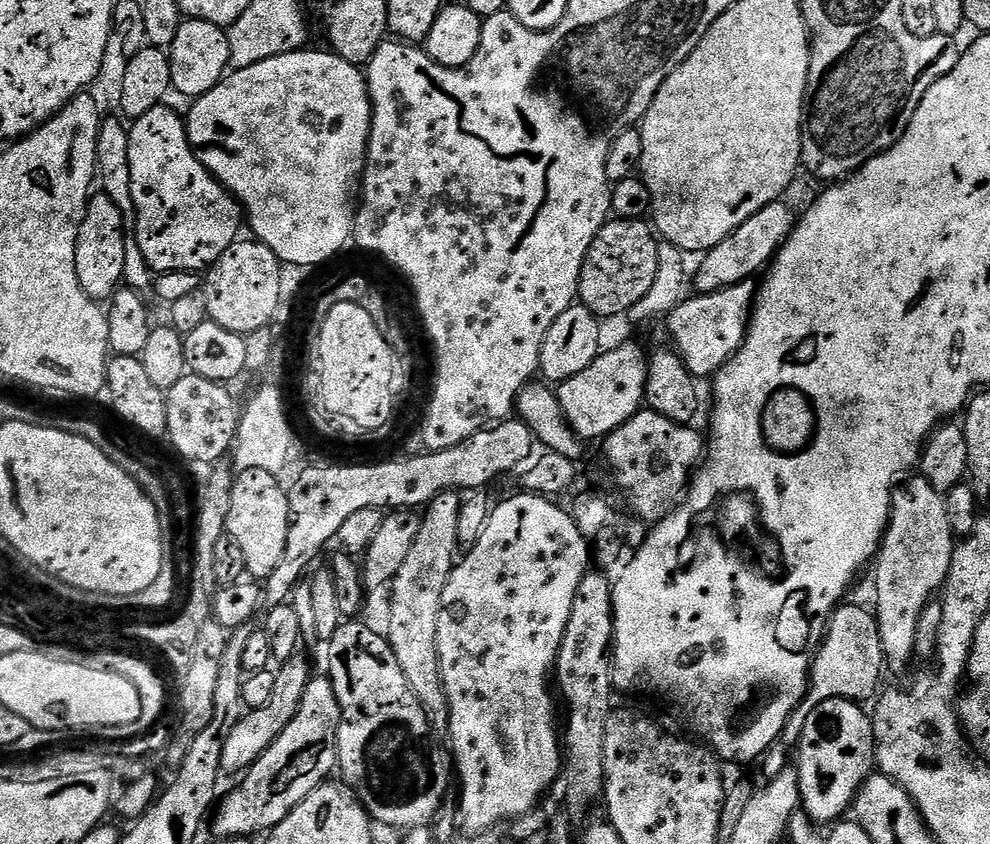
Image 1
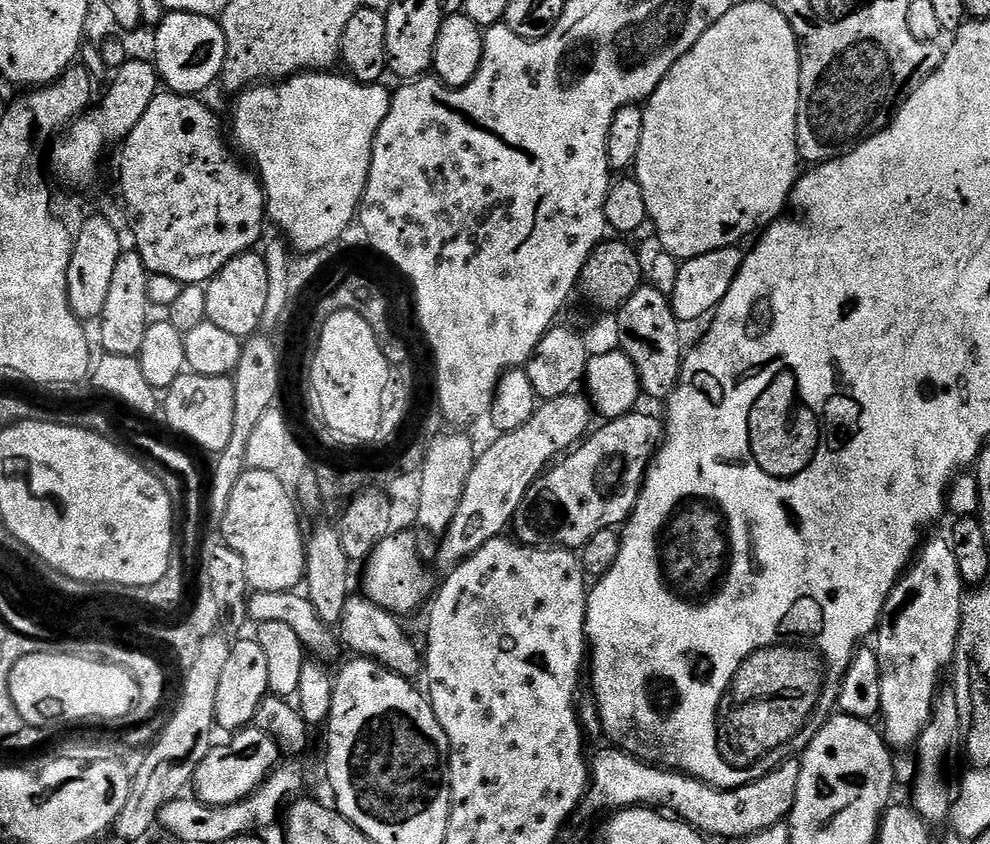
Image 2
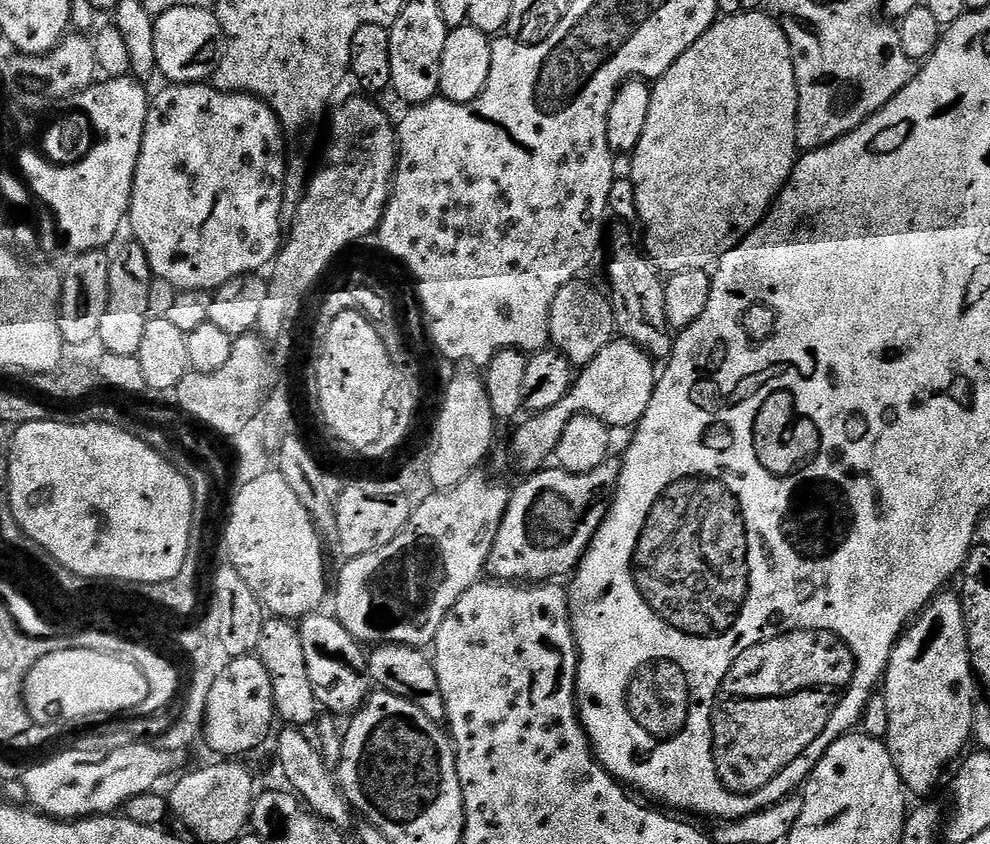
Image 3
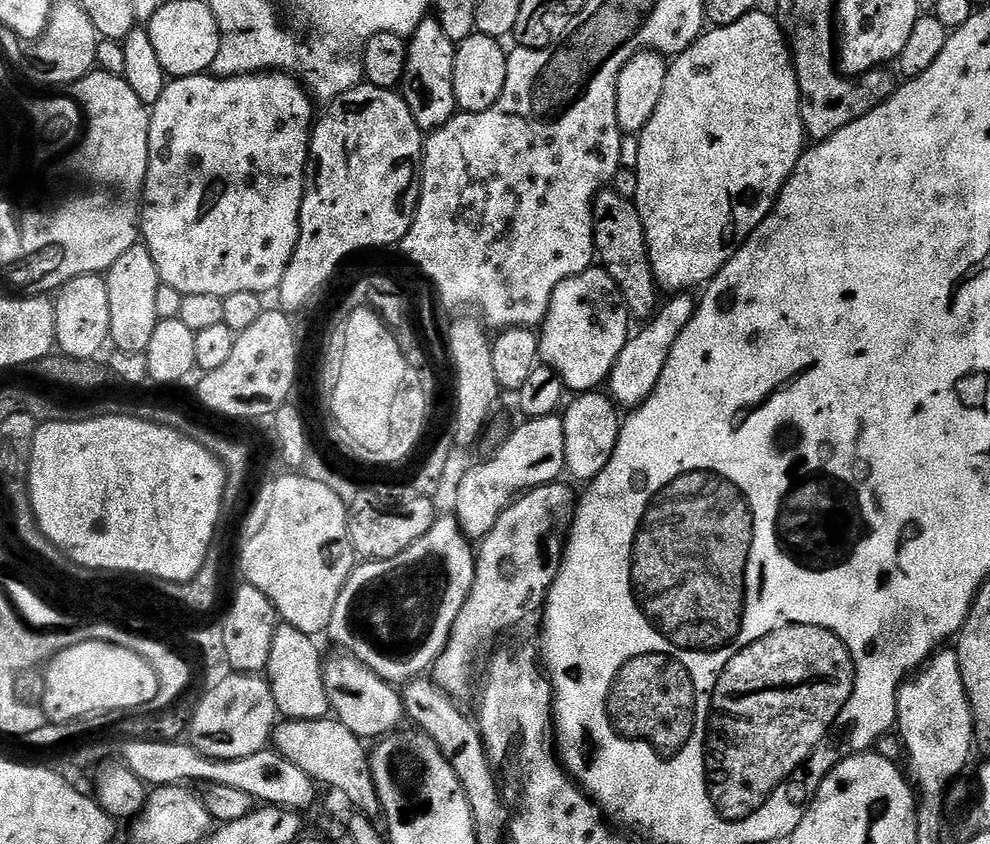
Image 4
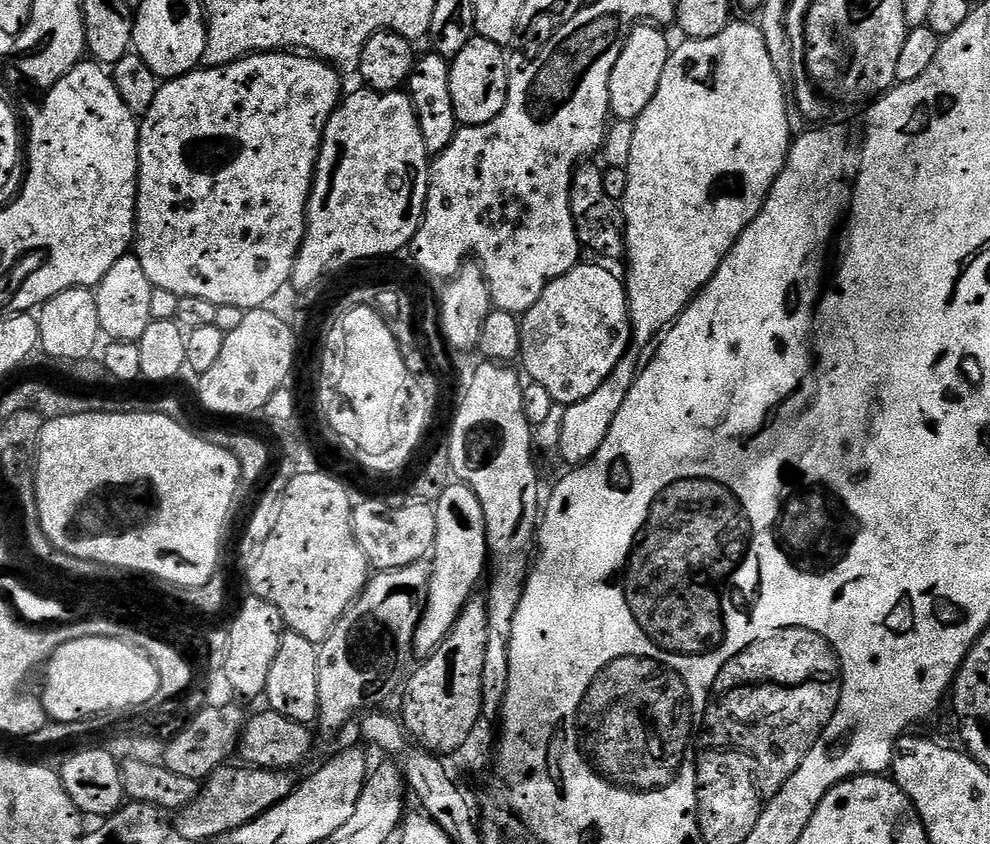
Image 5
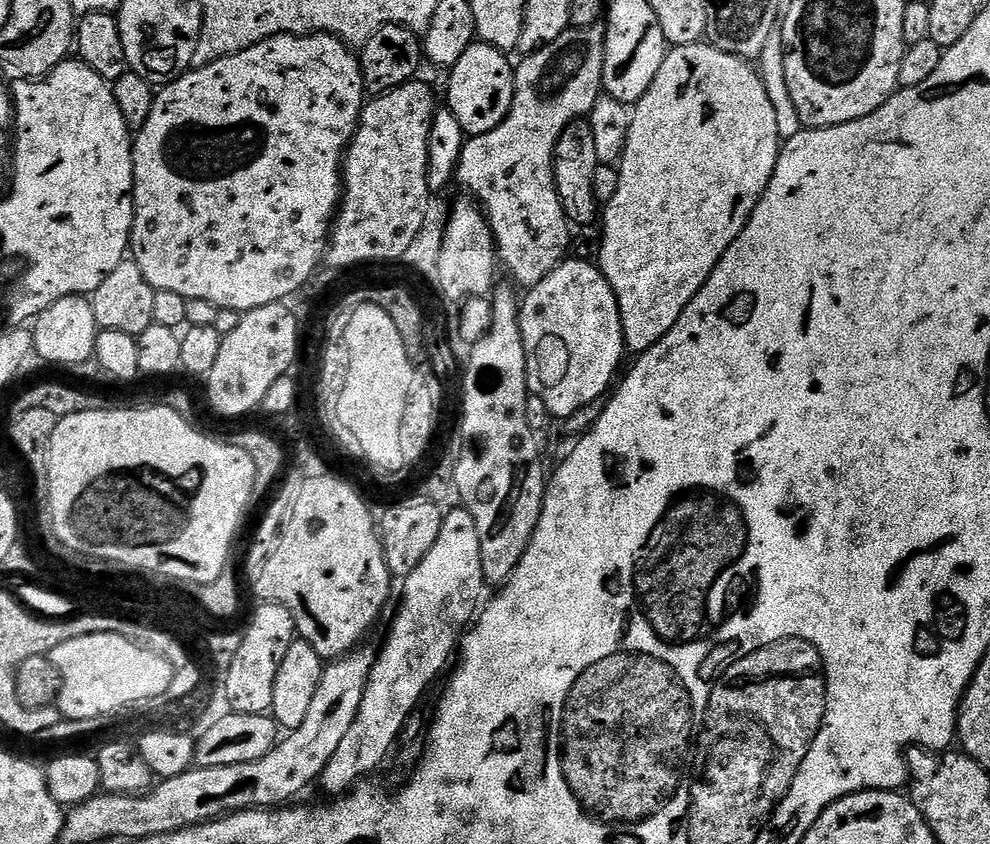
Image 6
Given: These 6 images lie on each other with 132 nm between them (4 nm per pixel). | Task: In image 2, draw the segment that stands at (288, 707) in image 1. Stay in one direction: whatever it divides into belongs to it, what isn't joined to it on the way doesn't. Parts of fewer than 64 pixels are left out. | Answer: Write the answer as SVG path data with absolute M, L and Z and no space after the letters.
M249 726L240 729L229 739L232 740L229 744L217 743L210 748L205 760L198 765L194 789L196 788L195 795L203 804L213 804L224 808L228 804L245 800L281 763L282 753L277 739L263 727L260 727L261 729L256 727Z

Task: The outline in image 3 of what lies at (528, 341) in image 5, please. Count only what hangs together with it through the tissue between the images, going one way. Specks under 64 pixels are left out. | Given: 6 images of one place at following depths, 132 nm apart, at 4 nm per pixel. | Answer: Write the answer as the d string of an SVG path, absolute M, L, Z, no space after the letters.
M573 282L558 290L548 323L551 343L573 366L583 366L598 358L598 354L602 354L602 350L606 350L606 346L618 336L611 299L598 289L580 283Z

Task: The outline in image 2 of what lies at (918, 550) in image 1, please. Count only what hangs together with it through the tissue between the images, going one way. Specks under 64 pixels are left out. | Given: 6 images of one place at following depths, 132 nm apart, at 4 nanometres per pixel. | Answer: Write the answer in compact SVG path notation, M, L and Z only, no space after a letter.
M947 539L927 544L919 549L914 563L892 591L891 607L901 608L889 624L887 621L879 629L880 641L874 644L881 672L882 732L896 750L916 746L931 721L936 695L942 687L940 671L955 661L963 620L966 585L952 545Z

